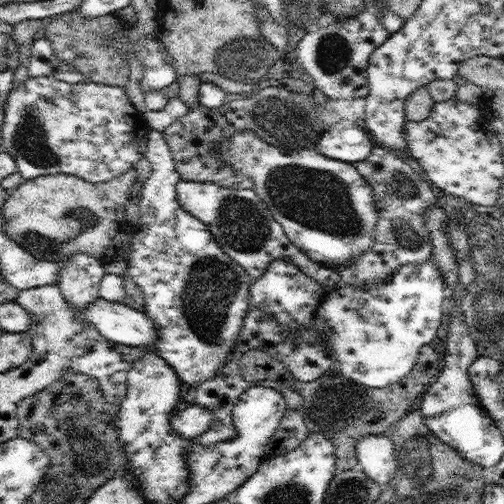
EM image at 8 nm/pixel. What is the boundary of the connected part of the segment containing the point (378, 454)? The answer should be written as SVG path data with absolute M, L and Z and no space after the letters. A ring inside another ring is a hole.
M366 436L357 442L355 453L361 469L385 489L398 468L393 440L386 436Z

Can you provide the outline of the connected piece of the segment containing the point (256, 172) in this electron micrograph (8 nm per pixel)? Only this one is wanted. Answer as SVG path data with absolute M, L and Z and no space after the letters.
M254 131L235 132L218 146L219 160L245 174L255 193L268 207L273 217L283 226L285 235L306 256L326 267L350 264L356 257L372 248L378 211L368 181L356 170L353 163L328 158L314 148L283 151L276 145L264 142Z

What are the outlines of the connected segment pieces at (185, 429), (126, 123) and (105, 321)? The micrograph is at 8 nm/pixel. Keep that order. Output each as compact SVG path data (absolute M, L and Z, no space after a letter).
M202 400L174 414L170 420L173 431L186 440L194 440L202 436L208 430L211 422L212 411L206 409Z
M34 77L28 78L23 84L15 84L13 90L8 95L5 106L5 119L2 129L1 146L4 151L13 156L16 170L27 180L35 179L37 176L46 175L72 175L93 183L103 183L112 180L114 177L126 174L138 160L142 160L146 150L147 136L150 131L148 124L143 123L143 115L136 110L130 103L124 87L115 87L107 84L96 84L90 81L79 83L68 83L62 80L56 80L53 77Z
M99 297L84 312L75 312L74 317L89 322L108 341L145 351L154 350L158 342L158 331L146 312L123 303Z

